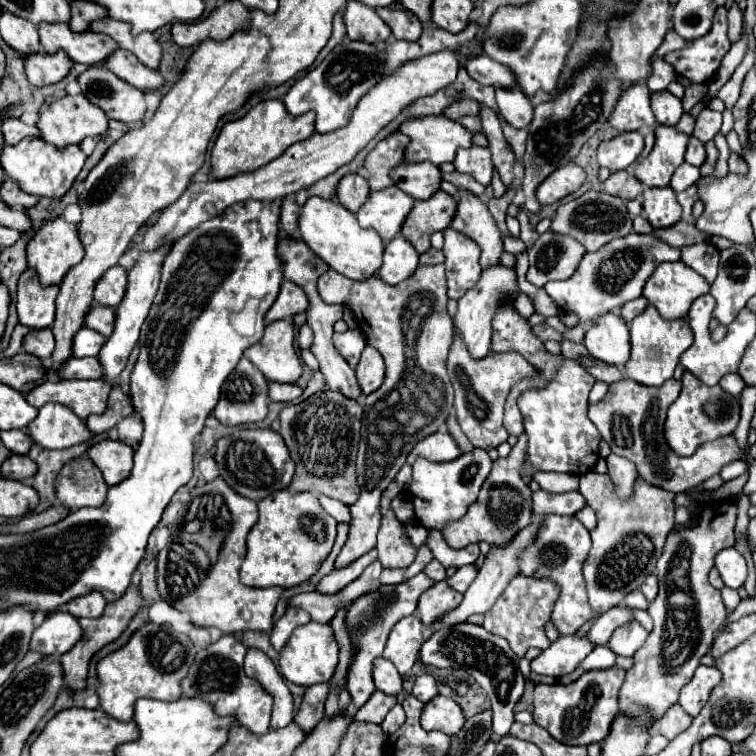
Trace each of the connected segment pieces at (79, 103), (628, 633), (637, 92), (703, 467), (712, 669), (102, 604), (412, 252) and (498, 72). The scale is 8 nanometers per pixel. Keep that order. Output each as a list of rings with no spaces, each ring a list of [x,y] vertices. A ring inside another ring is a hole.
[[[64,96],[58,102],[50,104],[46,112],[40,114],[38,128],[42,132],[42,138],[56,146],[56,148],[66,148],[70,144],[80,144],[84,138],[94,138],[94,136],[104,136],[108,134],[108,118],[104,116],[104,110],[94,106],[92,102],[86,100],[86,96]]]
[[[630,622],[628,626],[622,626],[620,630],[616,630],[616,634],[612,634],[608,648],[618,656],[634,656],[634,652],[644,644],[646,638],[648,632],[638,622]]]
[[[638,82],[636,86],[630,86],[620,96],[608,124],[618,132],[632,132],[632,130],[640,130],[644,124],[646,126],[656,124],[654,114],[650,110],[650,90],[646,82]]]
[[[620,380],[616,384],[610,384],[608,394],[600,402],[588,406],[588,418],[592,418],[594,426],[608,442],[610,450],[616,456],[624,456],[630,462],[634,462],[638,470],[638,478],[642,478],[652,486],[670,490],[674,494],[700,486],[710,476],[718,474],[722,466],[726,466],[728,462],[740,456],[734,436],[724,436],[706,442],[690,458],[688,456],[680,458],[678,454],[674,454],[664,438],[664,414],[668,406],[678,398],[678,394],[680,394],[678,380],[668,380],[658,388],[640,386],[638,382],[632,380]],[[662,444],[664,444],[664,458],[662,458]]]
[[[698,666],[694,672],[694,678],[680,690],[678,704],[690,714],[698,716],[698,712],[708,702],[708,696],[712,688],[722,680],[722,674],[716,666]]]
[[[86,594],[86,596],[80,596],[80,598],[74,598],[72,602],[66,604],[68,606],[68,612],[74,614],[76,618],[100,618],[104,614],[104,608],[106,608],[106,600],[102,594]]]
[[[396,236],[386,244],[384,264],[378,270],[378,276],[388,284],[398,284],[416,272],[418,258],[420,254],[416,248],[404,236]]]
[[[480,54],[476,58],[468,58],[466,62],[468,74],[484,84],[484,86],[504,86],[504,88],[514,88],[516,86],[516,76],[508,66],[494,62],[486,54]]]

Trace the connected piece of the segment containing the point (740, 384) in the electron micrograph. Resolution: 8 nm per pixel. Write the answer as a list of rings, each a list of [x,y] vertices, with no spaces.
[[[726,374],[722,380],[720,380],[720,386],[732,394],[732,396],[740,396],[740,392],[744,390],[744,380],[740,378],[740,374]]]

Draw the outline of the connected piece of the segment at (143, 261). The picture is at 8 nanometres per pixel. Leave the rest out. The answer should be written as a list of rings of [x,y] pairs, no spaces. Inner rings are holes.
[[[162,246],[158,250],[152,252],[144,252],[140,254],[140,258],[136,260],[134,268],[128,272],[128,290],[120,302],[120,306],[116,308],[116,326],[112,336],[106,340],[104,350],[100,350],[100,364],[104,366],[104,380],[114,382],[114,378],[124,370],[126,360],[134,348],[134,344],[138,342],[138,334],[140,334],[140,326],[148,316],[148,310],[152,306],[152,300],[156,296],[158,290],[158,282],[160,282],[160,268],[162,262],[166,258],[166,254],[170,252],[170,246]]]

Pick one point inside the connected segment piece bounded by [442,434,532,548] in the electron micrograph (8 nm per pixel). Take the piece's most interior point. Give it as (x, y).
(504, 507)

